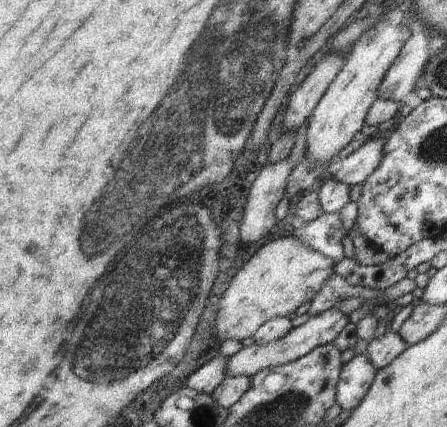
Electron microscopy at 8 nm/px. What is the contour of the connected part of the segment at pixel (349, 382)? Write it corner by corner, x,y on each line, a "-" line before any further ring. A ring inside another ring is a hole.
368,353
355,355
343,365
343,373
337,385
337,403
344,411
355,410
367,396
378,370
368,359

